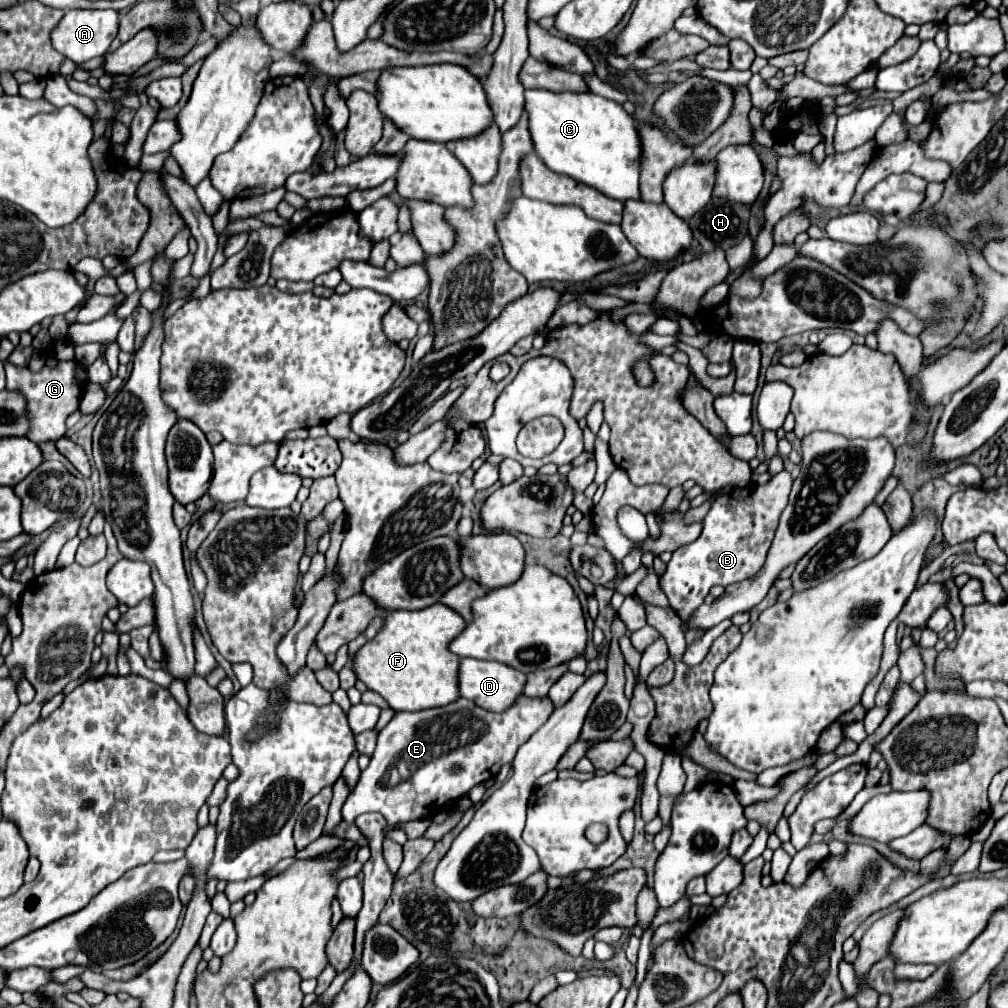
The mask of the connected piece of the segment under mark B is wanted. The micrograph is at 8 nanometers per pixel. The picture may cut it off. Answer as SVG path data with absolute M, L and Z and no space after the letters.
M782 471L766 485L748 485L744 489L732 489L726 495L720 495L708 515L704 517L702 535L672 553L672 559L666 571L660 575L660 589L666 593L670 607L678 613L680 619L688 619L692 611L702 605L704 597L714 585L732 585L748 577L754 577L770 549L774 531L780 519L780 513L788 505L788 495L792 487L790 473Z

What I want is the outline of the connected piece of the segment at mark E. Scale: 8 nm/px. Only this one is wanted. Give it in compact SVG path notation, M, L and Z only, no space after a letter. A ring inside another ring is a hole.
M520 695L510 709L504 709L502 713L486 711L478 705L474 705L468 699L456 699L450 705L436 707L436 709L424 709L424 711L400 711L392 717L392 721L380 731L376 751L370 759L370 765L362 771L362 777L356 785L356 789L348 795L344 807L342 807L342 819L348 823L354 823L354 819L362 813L376 811L382 813L384 819L392 823L400 821L414 821L414 819L432 819L438 815L440 809L444 809L448 803L456 801L460 795L468 793L474 785L480 785L488 779L494 779L498 775L498 769L506 763L514 761L516 749L524 745L524 741L530 739L532 733L536 733L544 721L554 711L554 705L550 697L524 697ZM452 767L460 767L458 773L452 773Z

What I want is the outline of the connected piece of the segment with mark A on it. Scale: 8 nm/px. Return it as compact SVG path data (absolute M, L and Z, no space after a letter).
M104 9L104 11L66 11L64 17L60 19L60 23L52 29L50 39L52 39L52 47L62 53L66 59L72 59L74 63L84 63L88 59L94 57L102 57L106 55L110 43L114 41L118 33L118 13L112 9Z

